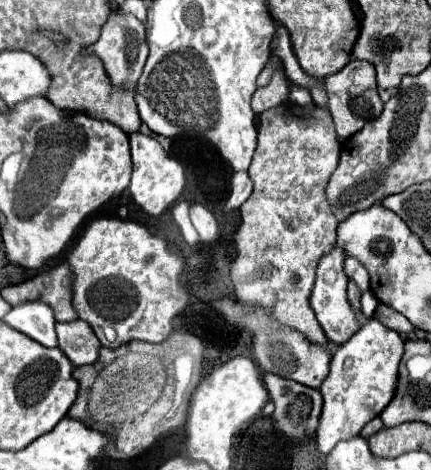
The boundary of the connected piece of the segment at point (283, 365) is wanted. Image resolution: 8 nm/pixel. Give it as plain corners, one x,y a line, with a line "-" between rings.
224,300
220,312
228,322
242,326
254,334
252,354
264,372
272,372
272,374
296,380
310,388
320,388
320,384
328,376
328,366
332,358
328,350
324,350
322,346
314,346
312,342
306,342
302,334
298,334
296,330
286,330
282,324
274,322
272,318
266,318
266,314
246,314
246,306
238,306
236,300

